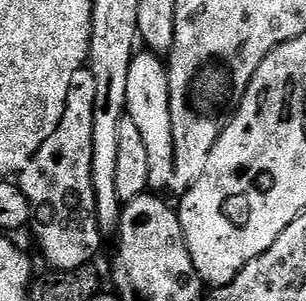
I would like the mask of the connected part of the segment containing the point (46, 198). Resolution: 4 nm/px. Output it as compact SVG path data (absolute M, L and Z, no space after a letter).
M85 75L72 78L72 86L68 90L68 102L64 106L64 118L60 118L60 126L52 130L52 138L40 146L40 150L24 166L16 183L30 203L29 227L34 228L34 240L42 251L44 259L55 272L76 270L87 267L90 260L102 248L104 237L96 218L96 194L92 186L92 110L94 109L94 86Z

